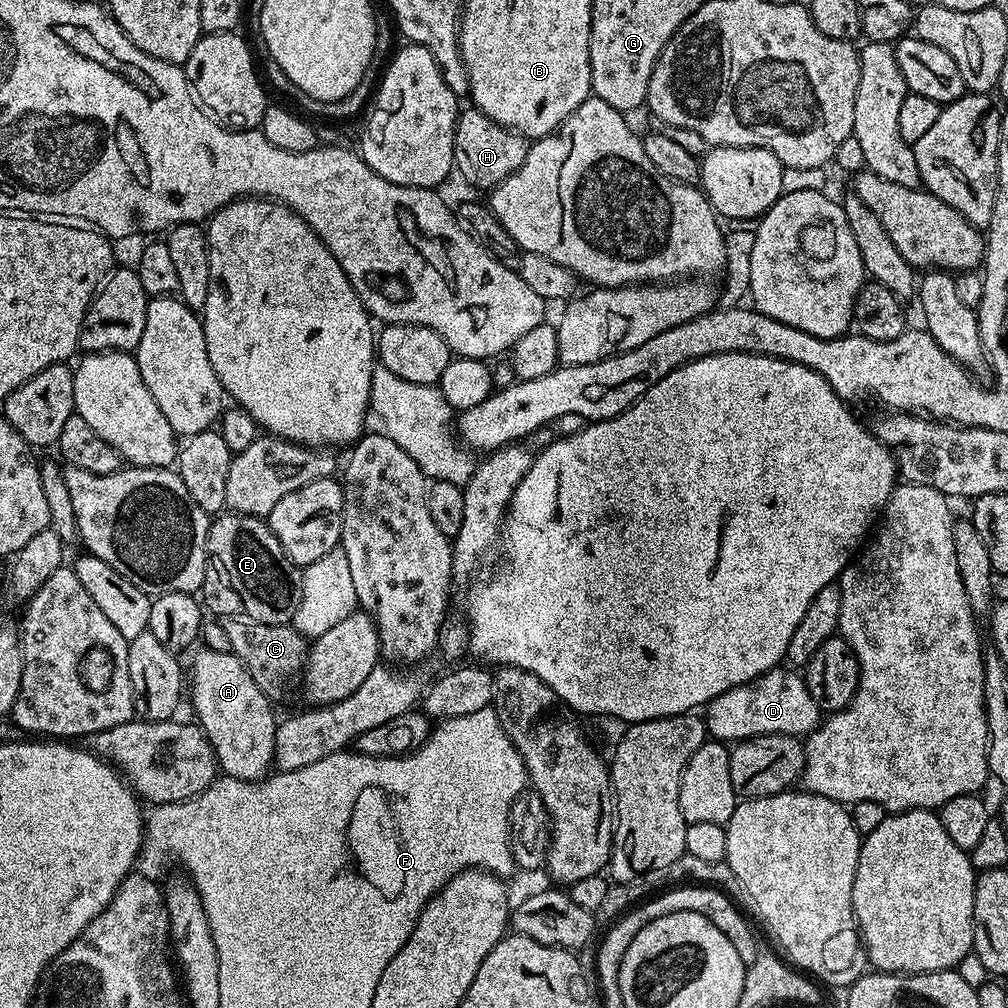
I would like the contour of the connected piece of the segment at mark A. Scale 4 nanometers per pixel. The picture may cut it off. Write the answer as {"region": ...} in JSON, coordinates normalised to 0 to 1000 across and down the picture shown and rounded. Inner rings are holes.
{"region":[[[199,642],[198,648],[190,655],[190,671],[188,667],[188,687],[190,683],[190,702],[194,705],[193,713],[214,749],[217,765],[224,770],[231,770],[237,774],[260,774],[272,762],[272,728],[276,717],[276,709],[271,695],[266,693],[260,685],[256,685],[256,677],[248,673],[248,665],[240,661],[240,657],[230,647],[217,647]]]}

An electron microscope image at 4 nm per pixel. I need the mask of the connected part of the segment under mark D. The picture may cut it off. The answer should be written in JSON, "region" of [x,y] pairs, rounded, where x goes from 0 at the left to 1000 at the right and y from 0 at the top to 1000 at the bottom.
{"region":[[[771,661],[736,681],[728,681],[712,688],[712,692],[700,700],[696,713],[701,729],[715,736],[733,736],[760,728],[798,732],[813,719],[815,704],[812,696],[804,692],[804,685],[793,666]]]}

